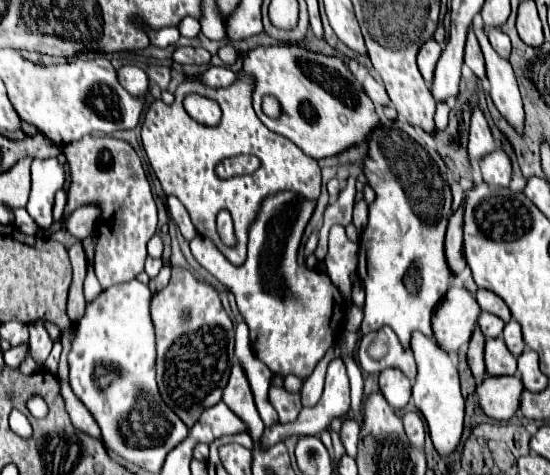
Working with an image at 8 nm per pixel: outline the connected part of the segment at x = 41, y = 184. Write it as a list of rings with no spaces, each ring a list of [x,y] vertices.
[[[35,159],[31,163],[31,181],[31,197],[25,209],[41,229],[47,229],[53,223],[53,197],[65,183],[65,169],[57,159]]]

